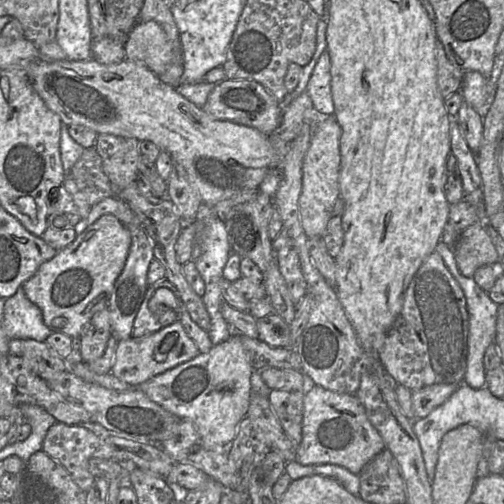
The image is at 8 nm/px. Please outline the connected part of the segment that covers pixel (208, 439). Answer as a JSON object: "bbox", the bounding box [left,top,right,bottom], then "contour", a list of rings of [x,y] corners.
{"bbox":[68,334,254,448],"contour":[[[232,334],[226,341],[213,345],[208,352],[199,352],[193,359],[136,386],[121,381],[111,372],[97,374],[84,361],[68,364],[68,368],[86,382],[108,389],[143,391],[151,400],[179,419],[192,421],[206,448],[229,446],[235,438],[238,426],[248,411],[250,378],[254,370],[238,334]]]}

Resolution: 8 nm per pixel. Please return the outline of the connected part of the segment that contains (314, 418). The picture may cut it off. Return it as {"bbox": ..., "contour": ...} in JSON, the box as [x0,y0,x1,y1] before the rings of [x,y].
{"bbox":[296,377,386,475],"contour":[[[308,377],[306,388],[302,391],[302,439],[296,449],[296,462],[302,465],[335,464],[358,475],[367,462],[386,448],[381,435],[370,423],[363,405],[355,396],[314,385]]]}

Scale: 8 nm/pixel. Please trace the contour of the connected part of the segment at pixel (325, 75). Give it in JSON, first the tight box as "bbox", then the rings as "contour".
{"bbox":[305,50,334,115],"contour":[[[325,50],[318,59],[305,90],[316,113],[320,115],[334,114],[330,68],[330,56]]]}

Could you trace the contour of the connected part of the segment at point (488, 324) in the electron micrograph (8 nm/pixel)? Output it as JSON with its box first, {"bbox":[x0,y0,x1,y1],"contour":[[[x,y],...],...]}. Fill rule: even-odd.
{"bbox":[435,240,498,389],"contour":[[[442,240],[439,241],[435,251],[442,257],[444,263],[449,269],[452,276],[460,285],[466,298],[467,311],[469,315],[469,333],[468,333],[468,354],[467,354],[467,369],[464,377],[464,383],[473,389],[485,387],[485,367],[484,355],[487,347],[495,343],[496,323],[498,306],[493,302],[488,293],[483,291],[473,278],[464,276],[456,263],[453,248],[449,247]]]}

